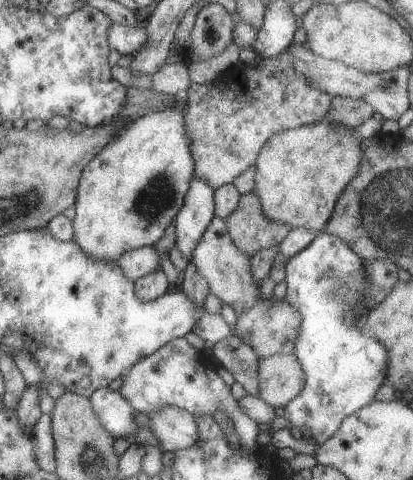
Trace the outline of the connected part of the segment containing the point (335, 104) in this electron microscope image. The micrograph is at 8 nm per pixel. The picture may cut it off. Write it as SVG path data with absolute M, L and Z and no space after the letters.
M337 95L330 102L327 116L347 128L357 129L363 122L376 116L376 112L365 100Z

